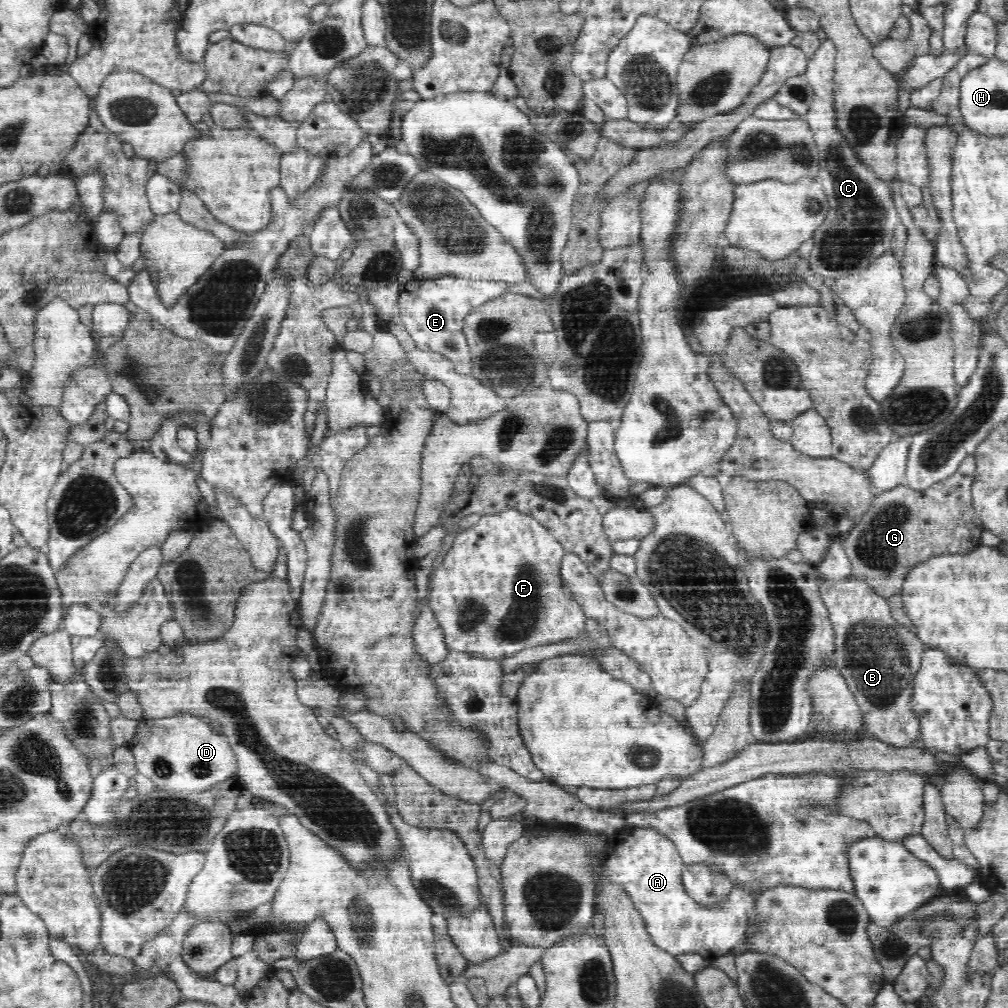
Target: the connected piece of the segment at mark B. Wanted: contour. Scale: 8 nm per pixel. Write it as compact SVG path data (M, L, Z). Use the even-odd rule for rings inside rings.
M818 572L817 581L834 627L835 669L854 695L869 736L897 747L914 745L920 723L914 709L913 680L930 647L914 630L894 618L889 600L880 596L865 578L832 580L826 573Z

